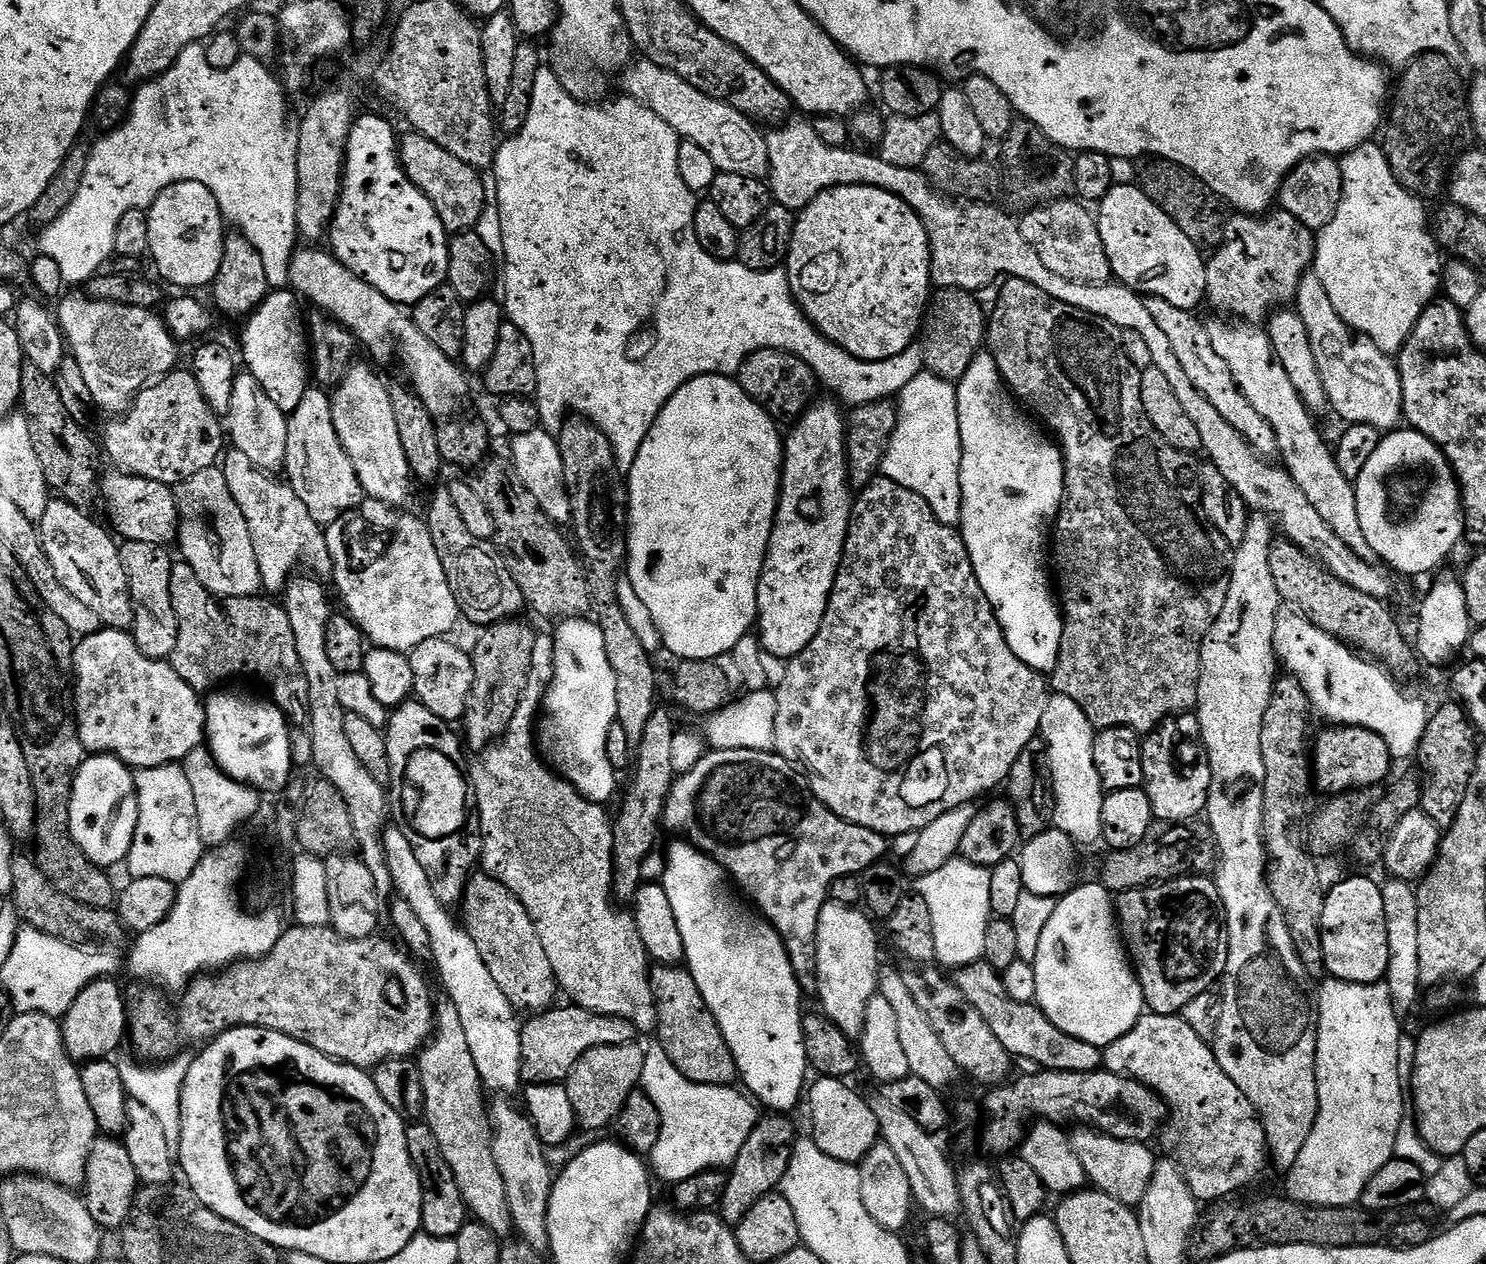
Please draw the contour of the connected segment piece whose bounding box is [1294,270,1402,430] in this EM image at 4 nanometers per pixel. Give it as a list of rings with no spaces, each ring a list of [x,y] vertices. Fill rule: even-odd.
[[[1315,270],[1305,271],[1296,290],[1294,310],[1302,318],[1306,326],[1306,334],[1310,340],[1310,350],[1314,352],[1314,362],[1318,366],[1318,374],[1322,378],[1322,386],[1328,395],[1331,411],[1336,411],[1349,425],[1365,424],[1379,430],[1392,430],[1401,423],[1402,409],[1400,372],[1397,371],[1393,357],[1372,343],[1366,336],[1361,336],[1349,328],[1347,322],[1334,310],[1330,302],[1330,294],[1326,294],[1326,286],[1318,278]]]

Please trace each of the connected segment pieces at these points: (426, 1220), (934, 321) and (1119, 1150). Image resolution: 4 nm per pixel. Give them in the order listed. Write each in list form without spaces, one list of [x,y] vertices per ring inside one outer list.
[[[427,1122],[409,1123],[406,1127],[406,1146],[410,1150],[410,1158],[418,1170],[420,1185],[424,1191],[423,1231],[434,1238],[457,1237],[464,1224],[470,1220],[470,1213],[464,1204],[462,1190],[458,1190],[454,1170],[450,1170],[450,1162],[442,1158],[442,1150],[438,1146],[438,1138],[434,1138],[434,1130],[430,1130]]]
[[[936,288],[931,293],[924,319],[920,322],[918,346],[922,350],[925,369],[938,378],[959,382],[981,347],[981,333],[980,336],[976,333],[976,315],[980,312],[976,298],[964,288]]]
[[[1076,1126],[1071,1129],[1068,1142],[1074,1154],[1078,1154],[1078,1162],[1082,1162],[1082,1170],[1086,1170],[1088,1184],[1095,1191],[1105,1192],[1118,1202],[1129,1206],[1139,1205],[1146,1194],[1151,1176],[1154,1174],[1157,1157],[1152,1157],[1149,1145],[1135,1140],[1119,1140],[1107,1136],[1105,1132],[1097,1132],[1094,1128]]]

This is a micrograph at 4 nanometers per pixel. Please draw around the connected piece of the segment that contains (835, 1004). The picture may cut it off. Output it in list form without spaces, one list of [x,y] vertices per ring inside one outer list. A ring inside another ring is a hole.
[[[826,903],[822,906],[822,914],[818,918],[818,930],[816,931],[816,990],[815,995],[820,996],[819,1007],[823,1015],[827,1016],[842,1034],[858,1038],[864,1029],[866,1022],[866,1006],[872,996],[877,995],[880,983],[880,940],[876,937],[877,925],[870,919],[867,911],[850,905]]]

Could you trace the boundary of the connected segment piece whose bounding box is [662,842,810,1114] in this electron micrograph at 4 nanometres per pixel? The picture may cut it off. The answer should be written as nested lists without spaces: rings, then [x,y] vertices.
[[[681,842],[669,846],[662,883],[666,890],[666,898],[670,898],[674,918],[678,918],[686,967],[694,978],[706,1006],[714,1014],[730,1046],[730,1054],[734,1054],[739,1083],[744,1083],[749,1088],[744,1087],[750,1093],[751,1099],[757,1105],[765,1104],[769,1113],[791,1113],[791,1108],[799,1100],[801,1103],[805,1095],[804,1075],[809,1075],[810,1069],[802,1034],[802,989],[792,969],[784,939],[763,916],[753,911],[737,895],[722,865],[692,844]]]

